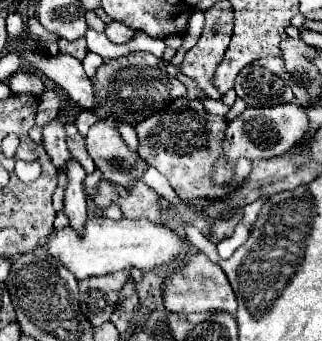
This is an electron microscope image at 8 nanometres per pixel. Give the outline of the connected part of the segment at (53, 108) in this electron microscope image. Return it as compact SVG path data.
M54 88L48 90L40 96L40 106L38 106L38 114L36 114L36 124L38 126L46 126L50 120L54 120L58 116L58 112L62 110L64 98L62 98L62 90Z

